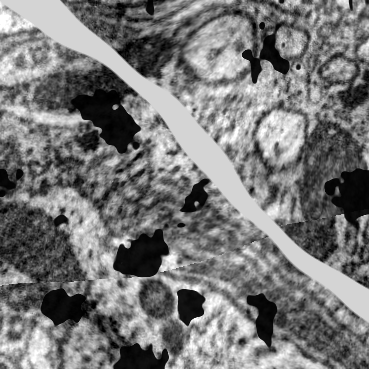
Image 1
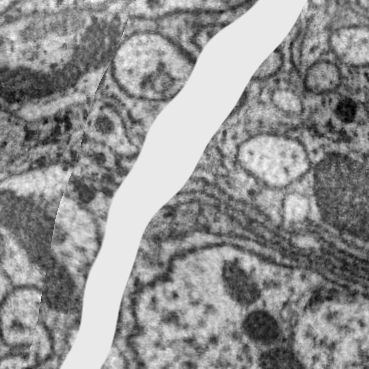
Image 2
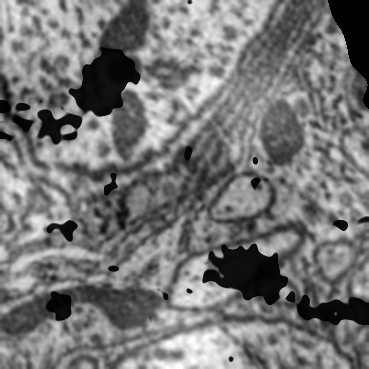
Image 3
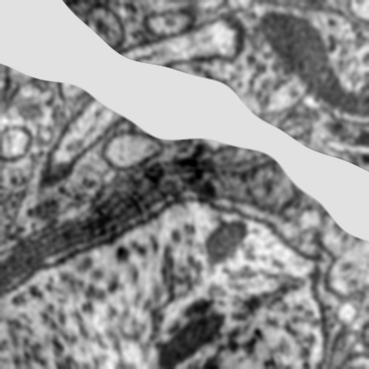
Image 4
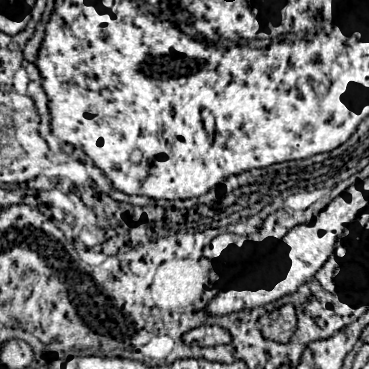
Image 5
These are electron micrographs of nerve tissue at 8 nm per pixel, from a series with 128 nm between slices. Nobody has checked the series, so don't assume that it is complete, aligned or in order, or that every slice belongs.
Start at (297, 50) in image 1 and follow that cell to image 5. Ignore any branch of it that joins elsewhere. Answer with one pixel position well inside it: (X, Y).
(212, 335)

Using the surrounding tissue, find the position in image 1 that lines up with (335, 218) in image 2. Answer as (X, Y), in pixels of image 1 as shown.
(323, 207)

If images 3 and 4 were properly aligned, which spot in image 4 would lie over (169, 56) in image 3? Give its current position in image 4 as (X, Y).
(130, 327)

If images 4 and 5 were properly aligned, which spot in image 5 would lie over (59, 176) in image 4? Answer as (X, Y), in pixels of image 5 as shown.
(304, 233)

